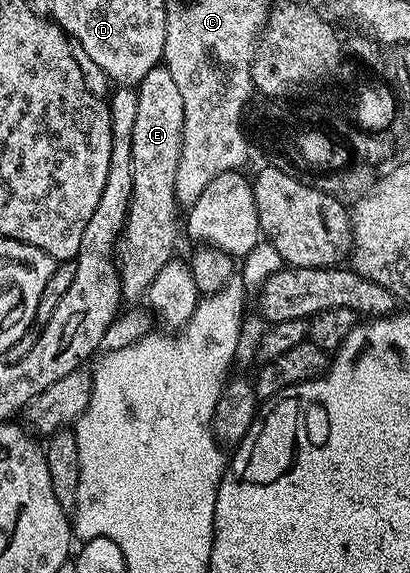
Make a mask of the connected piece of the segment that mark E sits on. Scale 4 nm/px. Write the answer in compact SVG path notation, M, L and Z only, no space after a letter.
M163 64L156 65L135 86L138 95L138 115L134 122L134 135L132 136L132 154L130 167L132 168L132 194L128 204L128 214L124 224L124 232L116 241L114 261L120 274L120 291L123 300L128 303L145 296L154 283L154 275L166 267L168 261L173 260L172 248L176 245L176 188L174 175L178 171L178 159L182 151L182 127L184 126L184 100L178 92L178 83L170 79L170 71Z

